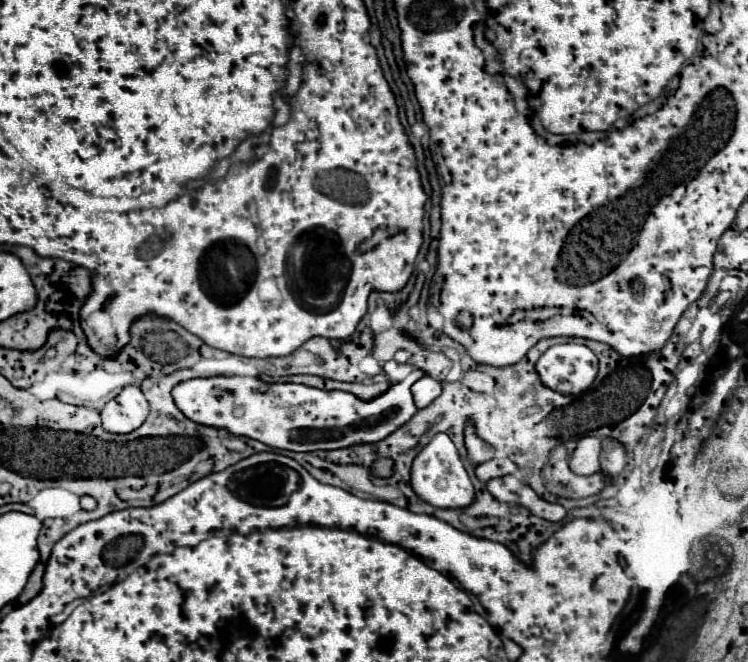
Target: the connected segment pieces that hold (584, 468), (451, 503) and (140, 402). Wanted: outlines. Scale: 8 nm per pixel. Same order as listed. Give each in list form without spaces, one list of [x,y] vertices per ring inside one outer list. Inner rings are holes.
[[[582,437],[570,457],[570,469],[576,475],[594,475],[600,473],[600,439],[596,437]]]
[[[438,433],[414,459],[412,463],[412,489],[426,503],[442,509],[462,509],[474,499],[472,481],[460,461],[460,455],[446,433]]]
[[[126,385],[114,399],[110,399],[102,411],[102,427],[110,433],[130,433],[148,415],[148,401],[138,385]]]

